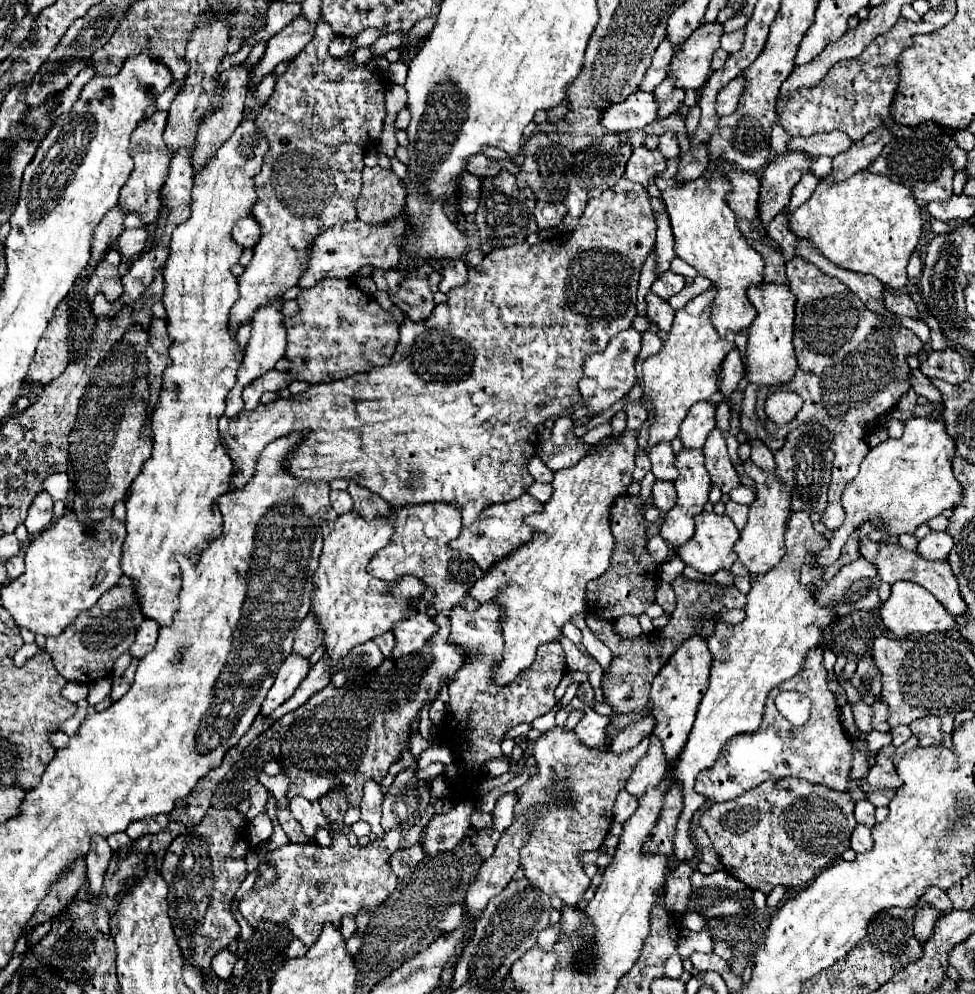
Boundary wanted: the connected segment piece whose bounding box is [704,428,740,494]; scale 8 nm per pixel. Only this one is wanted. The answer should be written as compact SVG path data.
M714 428L704 444L704 458L706 458L706 470L710 474L710 480L714 486L718 486L724 494L728 494L732 488L740 486L738 474L730 462L728 448L724 434Z

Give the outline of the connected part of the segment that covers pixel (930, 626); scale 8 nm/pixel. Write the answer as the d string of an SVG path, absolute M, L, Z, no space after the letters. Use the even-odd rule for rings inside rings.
M914 582L892 584L890 598L886 602L882 602L880 616L882 616L884 626L896 638L906 638L908 634L916 634L916 632L930 634L936 630L954 630L956 628L956 620L944 610L944 606L940 606L940 602L936 602L936 598L932 594L928 594L928 590L924 590L922 586L916 586Z

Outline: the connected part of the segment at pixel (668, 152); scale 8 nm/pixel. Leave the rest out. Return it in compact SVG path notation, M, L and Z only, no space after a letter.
M666 132L660 136L660 146L658 150L662 152L662 156L666 160L672 160L672 158L678 158L680 156L680 146L678 146L678 138L672 134L672 132Z

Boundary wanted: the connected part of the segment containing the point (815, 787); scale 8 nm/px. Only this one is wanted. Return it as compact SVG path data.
M784 778L780 782L764 782L756 790L748 790L736 800L712 804L700 820L700 826L708 832L722 864L728 874L740 878L752 890L762 890L770 894L774 886L786 884L798 888L804 882L810 882L824 870L828 864L842 860L842 852L850 846L850 834L856 826L854 820L854 800L848 792L830 790L820 784L810 784L798 778Z

